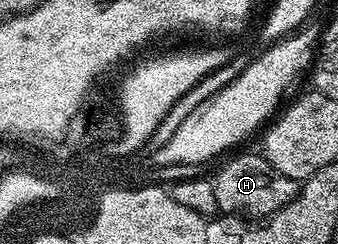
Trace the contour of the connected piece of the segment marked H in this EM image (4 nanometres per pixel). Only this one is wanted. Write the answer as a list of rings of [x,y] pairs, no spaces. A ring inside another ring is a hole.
[[[259,152],[229,156],[212,181],[217,210],[224,215],[243,215],[248,219],[267,219],[290,203],[300,192],[301,182],[282,175]]]

